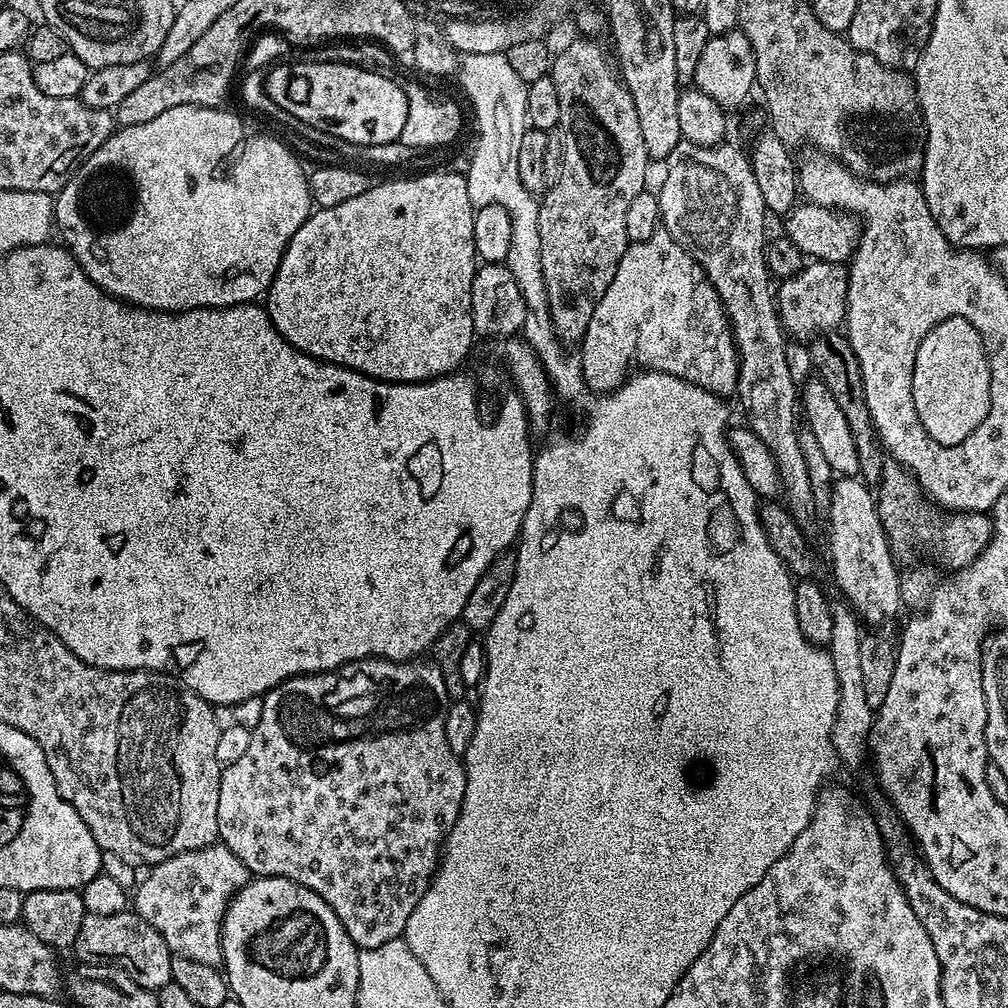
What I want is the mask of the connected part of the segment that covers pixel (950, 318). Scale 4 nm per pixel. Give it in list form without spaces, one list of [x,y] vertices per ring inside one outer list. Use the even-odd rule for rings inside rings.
[[[950,314],[933,324],[919,347],[919,359],[916,361],[913,382],[913,399],[917,408],[920,408],[920,416],[924,416],[924,424],[928,424],[929,432],[944,443],[956,443],[956,440],[963,439],[964,435],[975,429],[975,424],[987,413],[990,374],[986,350],[983,343],[976,340],[976,332],[972,332],[967,317]]]

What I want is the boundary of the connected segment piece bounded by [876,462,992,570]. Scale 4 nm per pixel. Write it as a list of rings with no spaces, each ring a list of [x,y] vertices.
[[[885,463],[878,485],[876,513],[897,553],[917,548],[947,570],[965,568],[986,550],[992,537],[992,517],[983,512],[947,511],[926,498],[916,477],[900,463]]]

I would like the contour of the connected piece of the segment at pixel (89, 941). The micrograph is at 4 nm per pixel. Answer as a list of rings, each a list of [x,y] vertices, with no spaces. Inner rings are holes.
[[[135,911],[122,914],[110,914],[110,918],[98,918],[85,915],[82,930],[78,930],[78,938],[74,945],[76,960],[82,964],[99,964],[122,970],[138,986],[146,986],[153,990],[172,983],[172,957],[174,953],[166,946],[162,934],[150,926]]]

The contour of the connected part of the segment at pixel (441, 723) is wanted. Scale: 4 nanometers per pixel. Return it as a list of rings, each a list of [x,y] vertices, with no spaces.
[[[415,659],[411,660],[355,660],[349,664],[343,664],[341,668],[335,668],[329,672],[314,672],[306,676],[292,676],[288,680],[283,680],[277,688],[272,688],[263,695],[263,711],[262,718],[259,719],[256,728],[251,729],[248,745],[244,748],[244,753],[237,760],[232,760],[223,765],[220,774],[220,789],[218,790],[218,830],[220,831],[219,839],[230,850],[234,850],[234,854],[238,854],[238,858],[242,858],[242,862],[247,866],[249,873],[261,876],[277,876],[278,878],[286,878],[295,884],[306,886],[314,894],[318,894],[322,898],[322,902],[326,902],[326,906],[330,906],[330,910],[334,910],[334,914],[342,922],[342,926],[346,930],[346,934],[356,943],[357,949],[377,948],[391,940],[399,940],[406,930],[406,922],[410,922],[410,914],[414,914],[414,906],[418,906],[418,902],[422,902],[422,894],[426,894],[426,890],[432,884],[432,877],[436,874],[436,869],[440,863],[444,841],[448,838],[448,832],[456,825],[458,814],[464,805],[464,795],[466,794],[466,774],[464,773],[464,761],[461,757],[454,754],[454,750],[450,750],[450,746],[446,743],[446,714],[450,697],[446,690],[446,682],[442,682],[442,674],[438,670],[438,666],[434,662],[428,664],[416,664]]]

